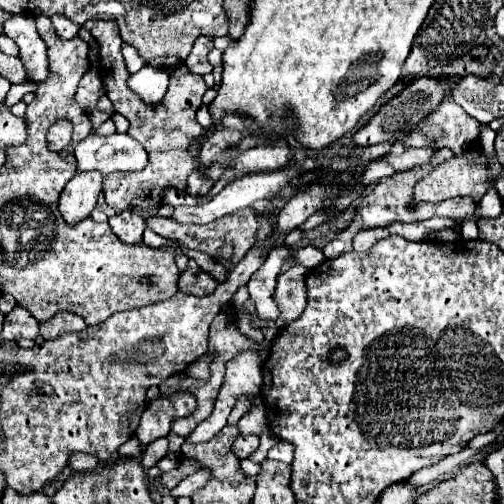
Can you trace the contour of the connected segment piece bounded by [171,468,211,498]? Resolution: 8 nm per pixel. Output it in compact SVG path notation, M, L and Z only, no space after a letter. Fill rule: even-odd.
M201 468L201 470L197 470L195 474L187 476L179 486L175 486L175 488L171 490L171 496L173 496L173 498L191 496L191 494L197 492L199 488L203 488L203 486L209 482L209 478L211 478L211 470L209 470L209 468Z

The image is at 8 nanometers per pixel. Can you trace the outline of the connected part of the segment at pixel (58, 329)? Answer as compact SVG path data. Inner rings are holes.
M61 312L59 316L53 316L49 322L41 324L41 336L45 340L53 340L67 332L79 332L79 318L69 312Z

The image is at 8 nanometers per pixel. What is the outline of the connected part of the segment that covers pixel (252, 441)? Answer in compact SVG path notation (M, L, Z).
M249 434L249 436L239 436L237 440L235 440L235 444L233 444L233 454L239 458L239 460L243 460L243 458L249 458L249 454L255 450L259 446L259 436L253 436L253 434Z

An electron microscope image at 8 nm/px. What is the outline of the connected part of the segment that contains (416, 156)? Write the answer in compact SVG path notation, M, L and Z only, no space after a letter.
M425 146L425 148L397 148L397 150L391 150L391 152L383 154L381 160L385 160L387 164L391 164L395 172L409 172L415 166L429 164L433 160L435 152L437 152L435 146Z

